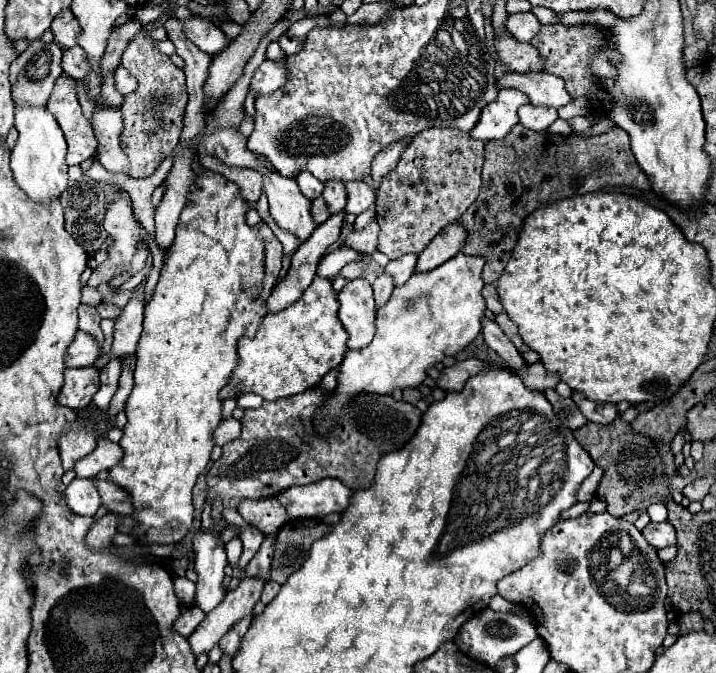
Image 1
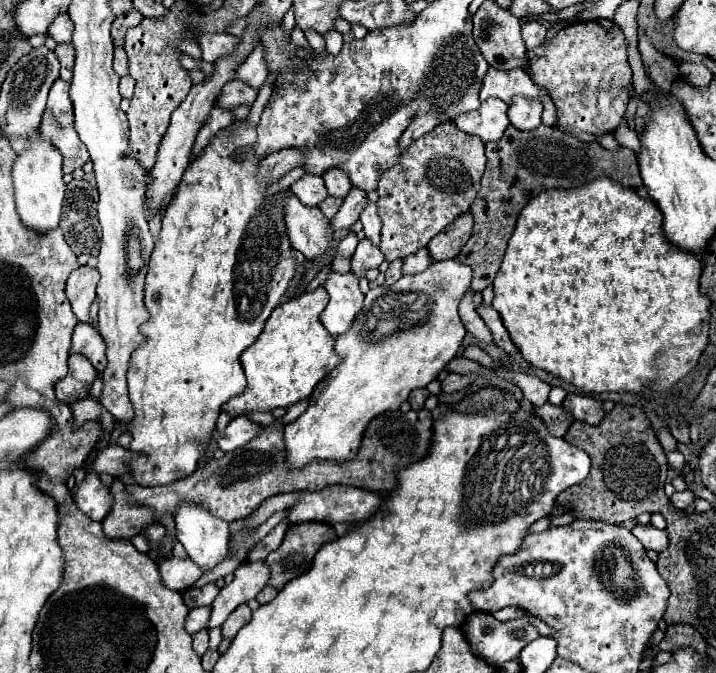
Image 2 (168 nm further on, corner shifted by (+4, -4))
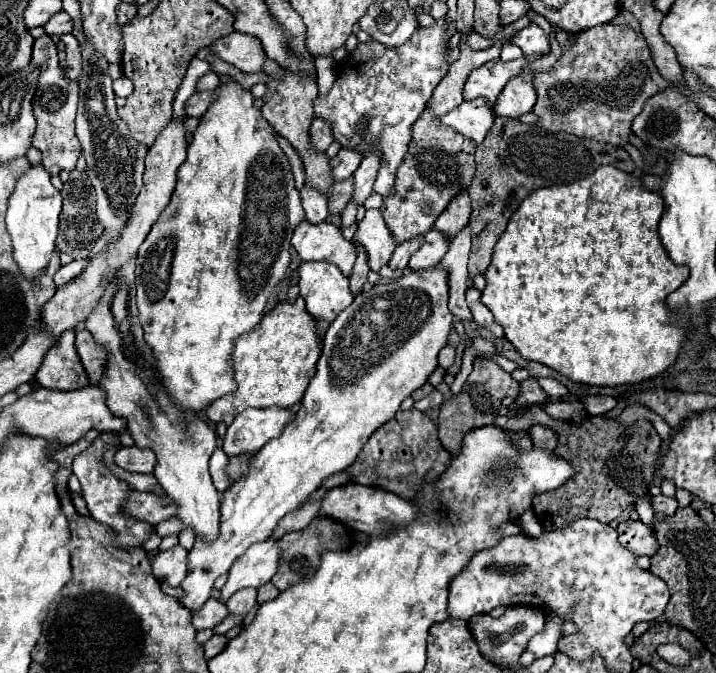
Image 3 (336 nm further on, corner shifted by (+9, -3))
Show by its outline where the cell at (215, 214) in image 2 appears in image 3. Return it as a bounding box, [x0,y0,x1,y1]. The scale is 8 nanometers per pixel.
[136,78,306,412]

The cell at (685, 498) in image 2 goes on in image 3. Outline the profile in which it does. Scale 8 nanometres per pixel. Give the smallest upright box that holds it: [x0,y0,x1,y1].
[652,494,678,516]

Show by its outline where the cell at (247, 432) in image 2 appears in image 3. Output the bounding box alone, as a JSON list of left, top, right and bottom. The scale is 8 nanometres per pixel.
[222,406,296,456]

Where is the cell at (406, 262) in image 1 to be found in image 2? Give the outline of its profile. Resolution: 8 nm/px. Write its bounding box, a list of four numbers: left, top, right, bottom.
[403,249,431,275]

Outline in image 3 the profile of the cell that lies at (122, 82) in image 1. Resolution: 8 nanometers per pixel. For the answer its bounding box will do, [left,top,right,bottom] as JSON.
[114,76,134,98]

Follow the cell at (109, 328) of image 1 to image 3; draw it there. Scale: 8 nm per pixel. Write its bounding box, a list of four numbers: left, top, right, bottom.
[124,490,178,526]

